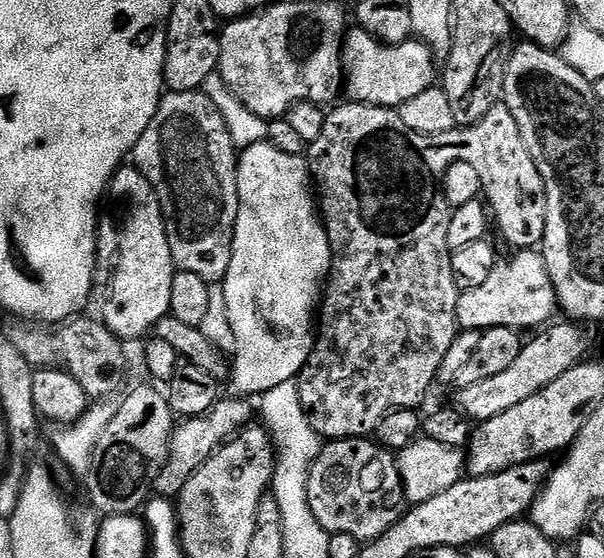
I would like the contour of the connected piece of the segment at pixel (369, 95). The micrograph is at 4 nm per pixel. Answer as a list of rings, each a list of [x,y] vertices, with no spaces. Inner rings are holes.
[[[350,26],[341,50],[343,91],[354,103],[399,109],[411,97],[419,97],[439,79],[439,59],[433,50],[414,37],[406,43],[380,43],[361,27]]]

